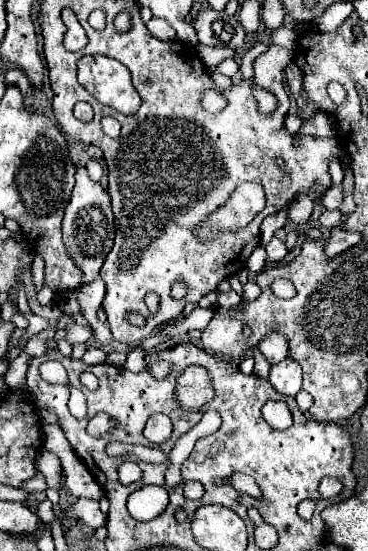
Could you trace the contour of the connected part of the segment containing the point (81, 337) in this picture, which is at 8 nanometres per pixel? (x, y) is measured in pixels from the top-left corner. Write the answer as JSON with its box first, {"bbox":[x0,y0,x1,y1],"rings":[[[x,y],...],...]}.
{"bbox":[65,327,91,345],"rings":[[[77,327],[77,329],[65,329],[65,339],[69,341],[69,345],[81,345],[87,343],[91,337],[91,329],[87,327]]]}

